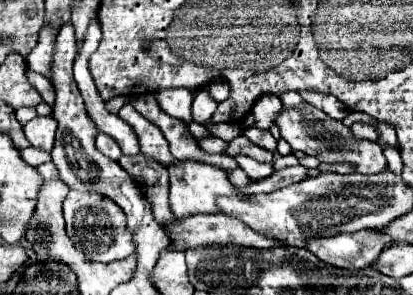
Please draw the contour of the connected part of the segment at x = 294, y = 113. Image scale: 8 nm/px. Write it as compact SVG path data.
M307 105L303 109L281 109L275 123L281 129L281 139L285 139L293 151L303 151L305 155L315 155L325 163L341 163L349 161L357 165L357 173L381 173L387 169L387 159L383 155L383 149L379 143L373 141L355 141L349 127L345 127L341 121L335 121L327 117L321 109Z

